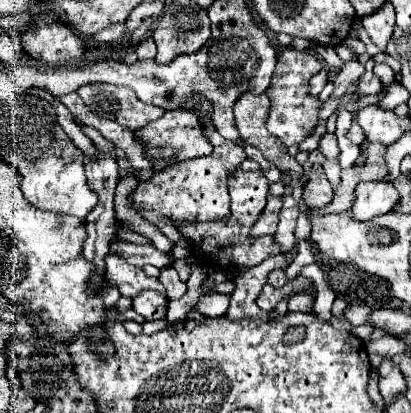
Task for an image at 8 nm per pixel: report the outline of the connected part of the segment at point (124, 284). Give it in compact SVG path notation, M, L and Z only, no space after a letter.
M109 253L105 257L107 273L109 273L109 287L119 287L123 297L137 297L145 289L155 289L165 295L165 287L159 279L147 277L141 267L129 265L119 253Z

